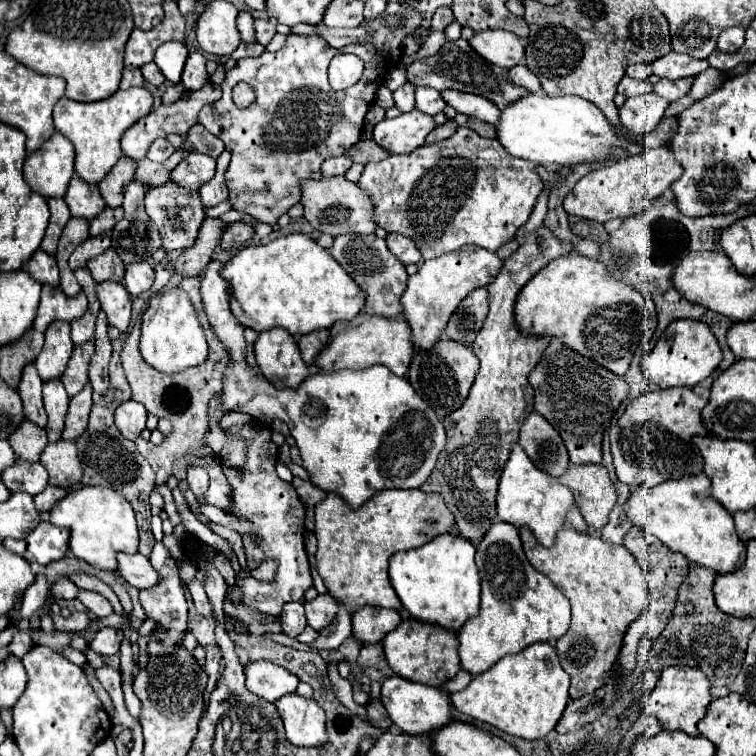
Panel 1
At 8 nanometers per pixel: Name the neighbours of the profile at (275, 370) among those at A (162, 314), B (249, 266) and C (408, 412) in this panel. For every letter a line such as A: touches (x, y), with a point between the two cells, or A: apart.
A: apart
B: touches (278, 327)
C: touches (282, 388)

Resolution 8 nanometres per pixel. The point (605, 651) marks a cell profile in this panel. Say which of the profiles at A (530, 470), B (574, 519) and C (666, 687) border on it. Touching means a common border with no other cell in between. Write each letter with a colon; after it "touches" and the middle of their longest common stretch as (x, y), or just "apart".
A: touches (537, 540)
B: touches (577, 530)
C: apart

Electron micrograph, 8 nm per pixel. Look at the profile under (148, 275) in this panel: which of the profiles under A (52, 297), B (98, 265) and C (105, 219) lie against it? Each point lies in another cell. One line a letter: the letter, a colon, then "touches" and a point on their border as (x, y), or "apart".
A: apart
B: touches (124, 273)
C: apart

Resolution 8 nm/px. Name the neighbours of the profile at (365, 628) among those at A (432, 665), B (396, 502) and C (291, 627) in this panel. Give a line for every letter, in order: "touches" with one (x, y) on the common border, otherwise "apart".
A: touches (392, 630)
B: touches (378, 606)
C: apart

